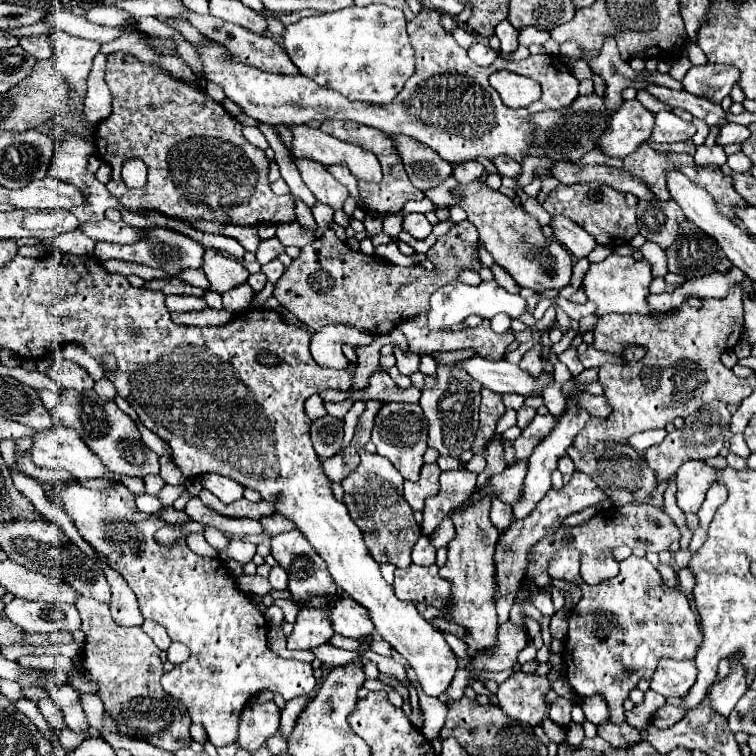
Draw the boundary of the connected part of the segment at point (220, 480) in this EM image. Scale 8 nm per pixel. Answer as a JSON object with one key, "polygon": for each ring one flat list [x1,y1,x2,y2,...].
{"polygon":[[206,473,206,475,200,475,198,479,204,485,204,489,214,493,224,503,232,503,236,499,242,499,244,487,240,483,228,479,228,477,222,477,218,473]]}

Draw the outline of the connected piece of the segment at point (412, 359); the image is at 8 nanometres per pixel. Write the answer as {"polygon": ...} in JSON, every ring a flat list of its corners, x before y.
{"polygon":[[394,345,396,347,396,367,398,367,398,371,402,373,402,375,412,375,414,371,418,371,418,361,420,361,420,357,416,355,416,353,412,353,412,351,404,351,404,349,400,349,398,345]]}

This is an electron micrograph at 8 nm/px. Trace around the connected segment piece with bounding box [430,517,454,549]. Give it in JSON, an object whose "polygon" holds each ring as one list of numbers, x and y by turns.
{"polygon":[[446,517,446,519,440,523,440,527,430,535,430,543,432,543,436,549,446,547,446,543,452,539,452,535,454,535,454,527,452,527,452,523,450,523,450,517]]}

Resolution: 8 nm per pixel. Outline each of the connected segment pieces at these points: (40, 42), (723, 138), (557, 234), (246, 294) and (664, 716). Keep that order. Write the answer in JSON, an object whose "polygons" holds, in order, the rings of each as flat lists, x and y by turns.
{"polygons":[[[38,35,38,37,24,37,20,39,20,47,28,53,32,53,34,59,42,61,52,57,52,39,48,35]],[[726,123,720,129,720,135,716,139,718,145,730,145,730,143,744,143,748,139,750,131,744,125,736,125,736,123]],[[554,215,550,219,550,227,554,231,554,239,560,241,576,259,586,257,596,247,594,237,564,215]],[[240,283,236,287,232,287,230,291,222,293,222,299,224,299,224,309,230,311,230,313,240,313,244,309,250,307,252,303,252,287,248,283]],[[666,705,666,707,662,707,662,709,656,711,654,723,656,723,656,727,660,727,660,729,668,729,668,727,672,727,674,723,678,723,684,715,686,715,686,711,684,711,682,707]]]}

